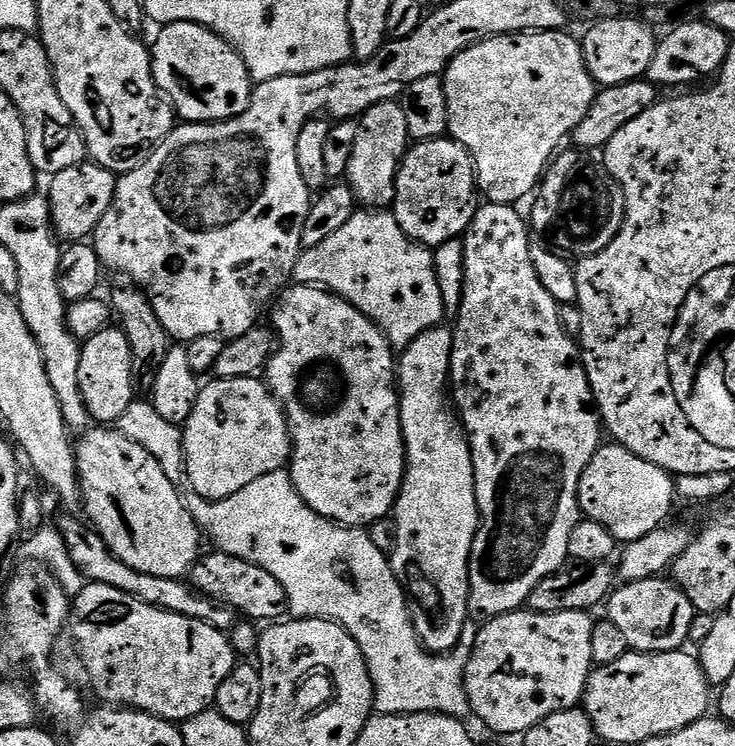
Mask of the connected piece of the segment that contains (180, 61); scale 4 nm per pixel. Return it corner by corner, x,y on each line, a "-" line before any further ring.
178,22
166,24
159,29
156,45
151,45
152,76
156,79
156,87
170,101
177,117
189,124
211,124
218,120
233,120
242,115
252,101
254,81
246,70
246,62
231,44
194,22

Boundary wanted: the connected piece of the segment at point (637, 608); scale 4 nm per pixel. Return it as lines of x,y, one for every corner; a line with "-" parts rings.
664,578
621,583
606,601
607,619
622,630
629,649
642,652
678,652
688,644
690,622
698,615
696,608
675,584

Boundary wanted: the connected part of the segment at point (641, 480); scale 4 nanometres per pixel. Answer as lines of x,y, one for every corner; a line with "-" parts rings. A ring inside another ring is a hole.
615,442
605,443
596,449
594,458
582,470
582,478
578,482
578,502
580,511
587,519
598,522
610,530
610,534
621,545
634,542
638,538
646,538
654,529
661,527
664,520
672,512
672,503
677,503
676,485
673,477
658,466
638,458
634,453
620,447

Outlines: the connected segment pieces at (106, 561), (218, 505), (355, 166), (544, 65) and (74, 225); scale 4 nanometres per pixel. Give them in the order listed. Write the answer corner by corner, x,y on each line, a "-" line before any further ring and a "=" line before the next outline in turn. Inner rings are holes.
64,514
58,521
58,527
62,538
69,549
69,557
78,566
78,570
93,584
105,584
114,586
114,590
122,590
158,610
166,610
174,614
182,614
186,618
194,618
214,626
219,632
231,633
238,623
238,613
235,608
226,608
217,604
209,596
203,596
192,587
191,583
183,579
157,578
155,574
142,574
142,570
134,570
126,566
106,546
106,542
83,519
75,520
72,514
=
133,399
116,419
115,427
123,436
147,450
160,463
162,470
166,470
166,478
170,478
178,490
182,502
188,507
188,513
206,533
207,539
209,536
216,543
213,545
219,551
246,562
254,562
254,566
262,566
262,570
274,574
274,578
282,582
282,590
286,590
288,599
288,611
295,619
332,620
349,632
354,642
358,642
368,672
372,675
374,708
379,715
442,714
463,721
472,716
472,707
464,689
464,666
476,645
477,625
472,622
465,624
458,645
461,657
429,652
416,637
410,600
394,574
391,559
378,550
374,542
370,542
363,527
333,524
326,517
319,516
314,509
306,506
291,475
284,470
262,474
262,478
254,478
250,486
242,486
242,490
230,492
221,500
202,498
202,494
190,486
190,478
184,469
184,434
181,425
171,424
166,422
166,418
161,418
158,410
154,410
151,399
=
387,100
370,106
358,120
358,139
354,141
354,154
346,183
356,195
357,201
368,210
384,210
396,199
396,176
404,153
410,147
410,137
406,130
406,118
402,106
396,100
=
567,31
555,32
514,32
510,36
492,36
489,40
479,40
477,44
471,44
466,50
456,55
442,73
444,89
446,90
446,110
448,111
447,135
456,140
470,154
472,166
476,169
476,186
479,195
489,204
519,205
523,196
531,197
537,191
538,185
544,178
544,172
552,163
554,157
561,151
564,139
575,133
578,122
586,118
590,106
594,102
598,85
588,72
584,61
584,49
581,41
572,36
567,36
=
85,162
79,164
78,166
70,166
70,170
62,170
57,174
57,176
51,177
50,183
52,184
46,189
46,195
48,198
48,210
50,215
52,215
52,230
56,233
57,237
64,242
84,242
89,239
95,233
98,222
102,222
102,214
106,214
106,210
110,210
110,202
114,202
114,190
116,189
116,182
118,176
117,173
112,172
108,168
103,168
101,164
95,162

